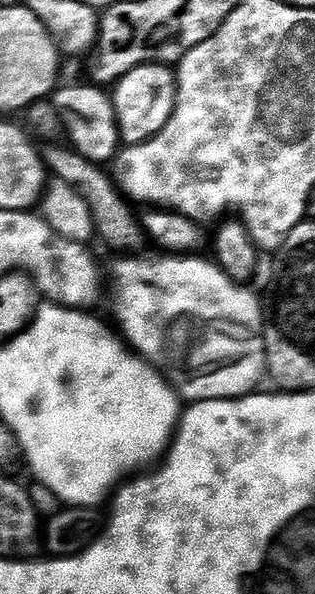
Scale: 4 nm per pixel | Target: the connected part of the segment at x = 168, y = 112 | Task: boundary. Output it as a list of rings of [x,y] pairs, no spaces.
[[[150,65],[141,71],[137,71],[118,90],[117,116],[119,119],[119,132],[122,140],[138,147],[145,143],[153,143],[177,119],[181,111],[181,99],[183,98],[183,82],[180,74],[171,67]]]

